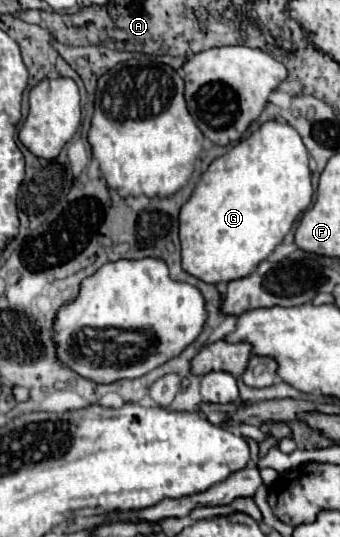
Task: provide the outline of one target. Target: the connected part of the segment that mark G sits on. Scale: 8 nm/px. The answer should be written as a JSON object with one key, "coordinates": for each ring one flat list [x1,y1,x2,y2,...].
{"coordinates":[[266,121,264,125,260,125,258,131,254,131,248,139,242,139,238,145,234,145,226,155,214,159,210,163,210,167,202,173,200,177,200,183,196,185,196,189,192,191,190,199,182,205,180,209,180,217,178,217,178,237,180,237,180,245,182,245,182,269,190,275,194,275,196,279,204,281,204,283,228,283,228,281,234,281,234,279,240,279,240,277,246,277,250,273,256,271,258,263,264,261,276,245,282,243,284,235,290,231,292,223,296,221,296,217,308,209,312,201,312,183,310,183,310,169,308,169,308,151,300,139,300,135,288,125,288,123,278,123,278,121]]}

